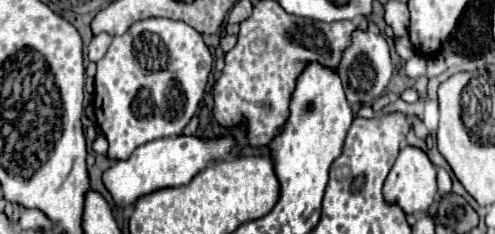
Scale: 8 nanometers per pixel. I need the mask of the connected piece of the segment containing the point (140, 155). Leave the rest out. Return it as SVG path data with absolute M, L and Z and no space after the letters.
M175 136L175 138L159 138L139 146L127 160L113 162L103 172L103 184L109 190L117 208L131 208L141 196L147 196L161 188L175 188L189 184L191 178L201 172L209 162L223 160L233 148L233 138L215 138L203 140L195 136Z

